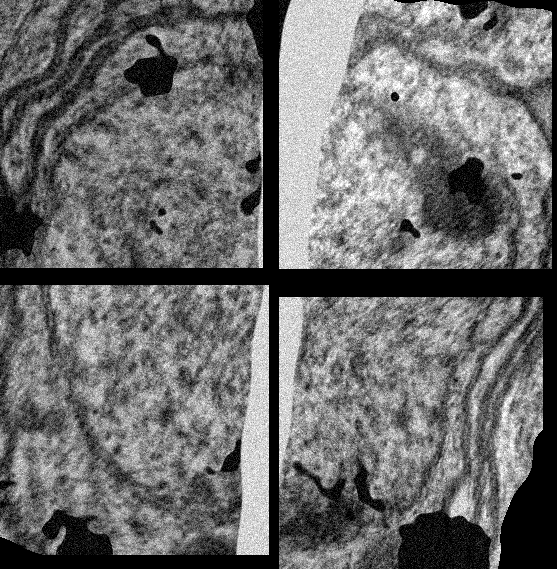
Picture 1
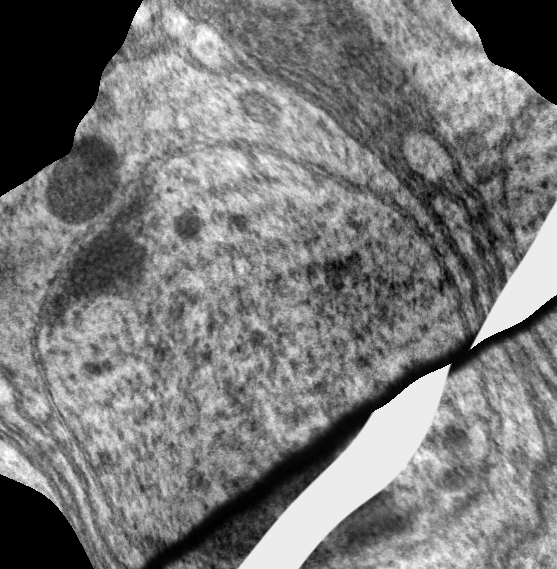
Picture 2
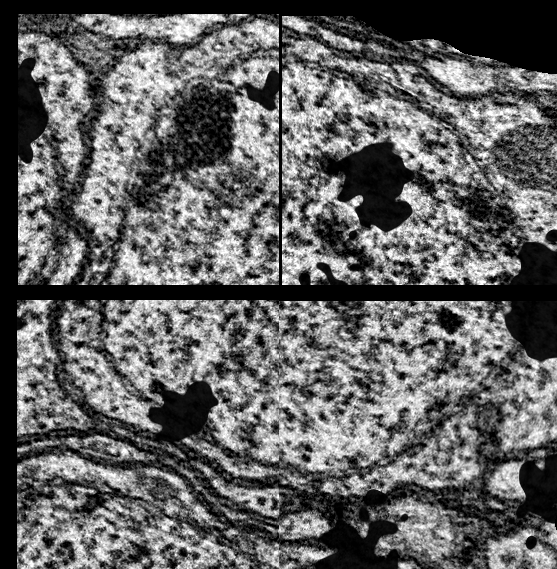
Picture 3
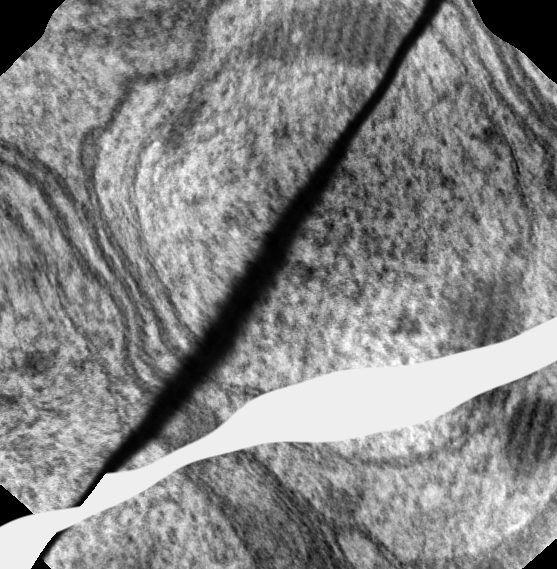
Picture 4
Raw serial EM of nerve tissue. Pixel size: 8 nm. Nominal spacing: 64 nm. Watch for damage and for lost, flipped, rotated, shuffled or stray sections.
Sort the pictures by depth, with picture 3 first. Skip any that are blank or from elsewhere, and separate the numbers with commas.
3, 1, 4, 2

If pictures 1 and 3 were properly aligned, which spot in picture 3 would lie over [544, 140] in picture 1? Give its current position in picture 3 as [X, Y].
[129, 56]

